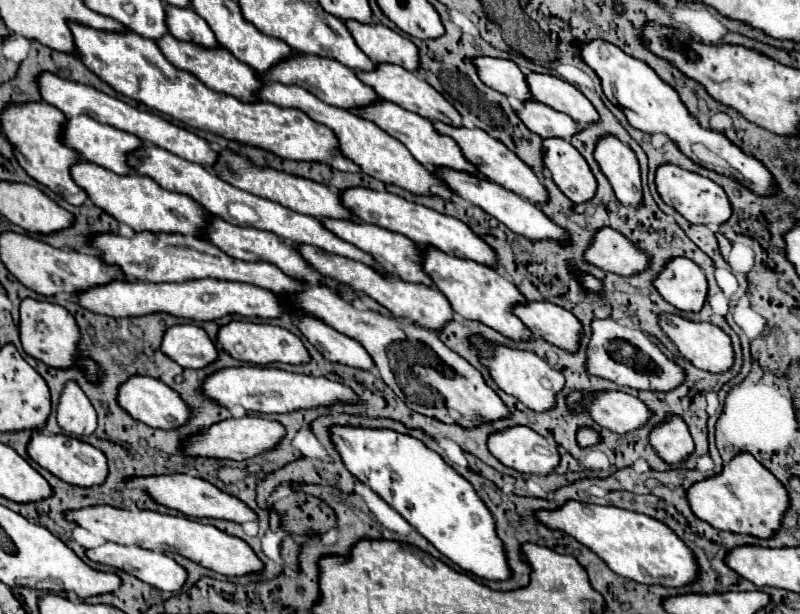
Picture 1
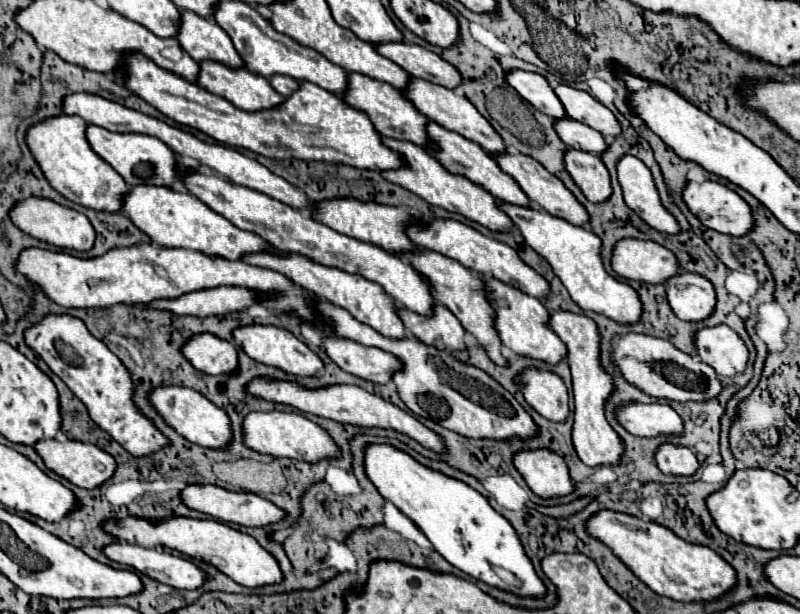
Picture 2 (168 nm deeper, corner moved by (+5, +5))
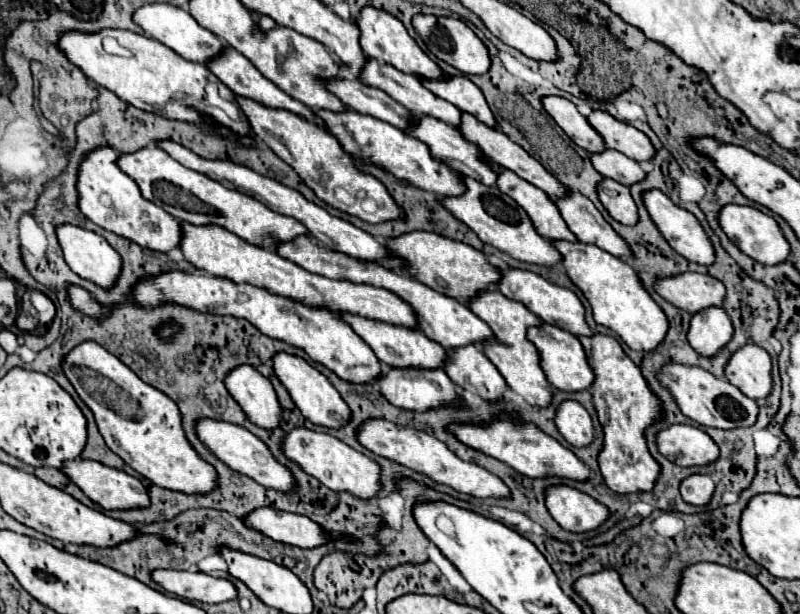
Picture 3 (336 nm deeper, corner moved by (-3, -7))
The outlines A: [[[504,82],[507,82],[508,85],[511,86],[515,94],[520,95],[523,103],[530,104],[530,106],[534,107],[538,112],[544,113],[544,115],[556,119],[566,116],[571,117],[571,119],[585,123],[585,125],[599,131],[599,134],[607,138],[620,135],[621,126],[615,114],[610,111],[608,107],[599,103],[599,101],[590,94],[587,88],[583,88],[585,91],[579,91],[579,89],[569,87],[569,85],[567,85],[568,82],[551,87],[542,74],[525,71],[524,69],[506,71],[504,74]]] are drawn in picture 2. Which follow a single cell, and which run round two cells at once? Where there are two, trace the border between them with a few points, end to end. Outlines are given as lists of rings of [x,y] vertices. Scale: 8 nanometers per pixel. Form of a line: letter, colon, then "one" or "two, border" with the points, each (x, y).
A: two, border (552, 87), (559, 101), (566, 115)

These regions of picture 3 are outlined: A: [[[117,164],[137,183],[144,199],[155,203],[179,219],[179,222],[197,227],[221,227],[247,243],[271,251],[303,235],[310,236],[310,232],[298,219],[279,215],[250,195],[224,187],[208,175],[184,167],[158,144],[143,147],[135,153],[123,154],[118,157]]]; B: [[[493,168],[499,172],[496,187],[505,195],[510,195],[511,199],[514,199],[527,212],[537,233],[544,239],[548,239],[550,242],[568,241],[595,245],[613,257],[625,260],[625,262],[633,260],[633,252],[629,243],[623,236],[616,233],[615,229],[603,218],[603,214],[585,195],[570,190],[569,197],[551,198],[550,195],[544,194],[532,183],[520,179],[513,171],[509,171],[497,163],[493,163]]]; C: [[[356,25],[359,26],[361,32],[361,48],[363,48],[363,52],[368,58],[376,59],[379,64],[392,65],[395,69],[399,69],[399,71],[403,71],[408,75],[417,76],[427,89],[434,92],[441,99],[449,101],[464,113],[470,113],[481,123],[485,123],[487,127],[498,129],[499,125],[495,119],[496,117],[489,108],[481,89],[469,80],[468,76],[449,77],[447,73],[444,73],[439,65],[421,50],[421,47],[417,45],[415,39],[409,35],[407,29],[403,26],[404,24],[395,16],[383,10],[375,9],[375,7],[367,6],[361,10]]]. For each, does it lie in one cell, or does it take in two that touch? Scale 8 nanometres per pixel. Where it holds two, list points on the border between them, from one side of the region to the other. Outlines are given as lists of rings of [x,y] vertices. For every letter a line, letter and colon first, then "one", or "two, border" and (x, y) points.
A: one
B: two, border (554, 198), (553, 200), (566, 226), (578, 241)
C: two, border (448, 77), (444, 80), (435, 81), (426, 78), (420, 79)

